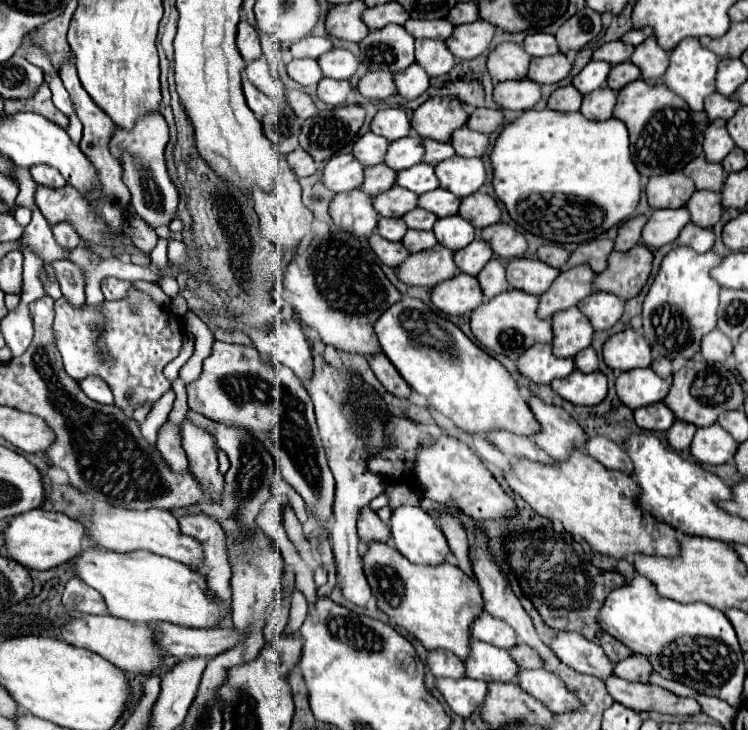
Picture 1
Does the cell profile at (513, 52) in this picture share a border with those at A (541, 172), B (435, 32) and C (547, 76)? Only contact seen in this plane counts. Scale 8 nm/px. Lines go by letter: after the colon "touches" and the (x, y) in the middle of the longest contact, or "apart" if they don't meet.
A: apart
B: apart
C: touches (528, 66)

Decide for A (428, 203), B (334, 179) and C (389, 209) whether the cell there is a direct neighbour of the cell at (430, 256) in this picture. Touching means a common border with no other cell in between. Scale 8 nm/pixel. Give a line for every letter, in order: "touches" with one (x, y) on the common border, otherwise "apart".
A: apart
B: apart
C: apart

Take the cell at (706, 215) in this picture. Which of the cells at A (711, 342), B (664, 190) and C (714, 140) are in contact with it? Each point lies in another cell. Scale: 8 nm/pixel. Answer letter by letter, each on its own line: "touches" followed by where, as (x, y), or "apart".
A: apart
B: touches (689, 198)
C: apart

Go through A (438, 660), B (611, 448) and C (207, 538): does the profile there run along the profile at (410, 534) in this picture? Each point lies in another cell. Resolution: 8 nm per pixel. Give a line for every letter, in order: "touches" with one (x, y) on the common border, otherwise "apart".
A: apart
B: apart
C: apart

